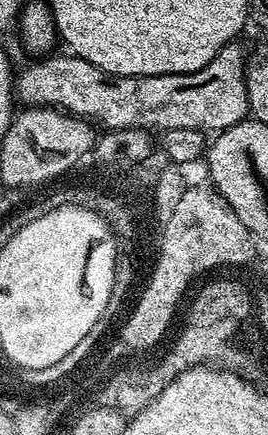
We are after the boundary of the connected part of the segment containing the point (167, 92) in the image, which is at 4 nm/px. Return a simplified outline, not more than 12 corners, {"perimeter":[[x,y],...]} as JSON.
{"perimeter":[[231,42],[200,70],[113,76],[73,54],[17,73],[23,105],[106,130],[217,134],[251,115]]}

